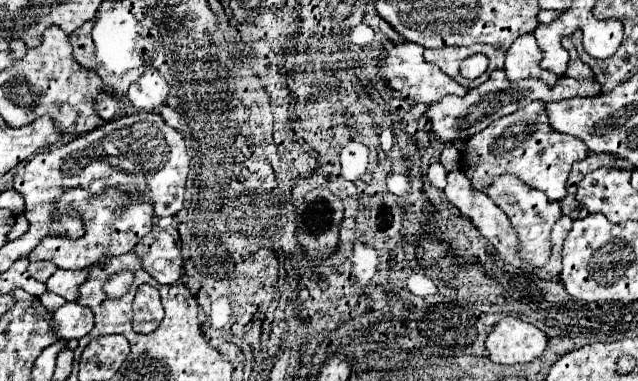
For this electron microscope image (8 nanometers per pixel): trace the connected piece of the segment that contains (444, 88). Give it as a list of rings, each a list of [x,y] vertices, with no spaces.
[[[406,39],[396,41],[392,49],[382,51],[378,57],[378,75],[382,81],[386,81],[386,85],[394,91],[398,91],[402,97],[414,99],[418,103],[434,103],[440,101],[440,97],[444,95],[464,95],[466,89],[460,87],[452,77],[444,75],[440,69],[436,69],[434,65],[428,65],[422,57],[422,45],[418,43],[410,43]]]

